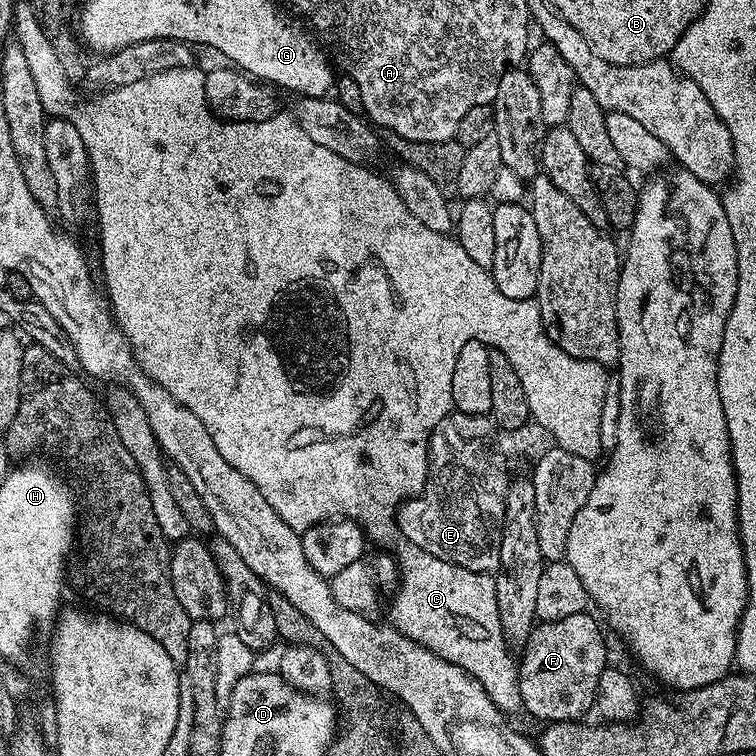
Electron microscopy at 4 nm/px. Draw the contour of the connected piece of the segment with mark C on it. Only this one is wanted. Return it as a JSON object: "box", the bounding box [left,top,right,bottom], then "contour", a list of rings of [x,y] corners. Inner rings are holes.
{"box":[80,66,522,713],"contour":[[[193,66],[154,72],[138,82],[111,88],[107,91],[106,103],[90,106],[90,110],[80,116],[83,123],[89,123],[86,139],[90,184],[94,189],[94,216],[96,212],[100,219],[100,264],[104,267],[104,284],[108,287],[106,300],[114,313],[115,323],[124,331],[124,337],[128,339],[144,373],[162,385],[178,403],[202,418],[202,426],[210,430],[210,438],[214,438],[218,454],[222,454],[222,458],[226,458],[234,470],[242,470],[242,474],[246,474],[246,478],[250,478],[250,482],[262,490],[264,499],[274,506],[274,510],[278,510],[278,518],[282,518],[282,522],[301,533],[324,520],[355,520],[365,537],[376,543],[373,545],[393,553],[399,564],[399,579],[396,597],[392,600],[392,627],[446,661],[461,665],[474,678],[478,678],[501,712],[515,708],[519,713],[522,708],[520,670],[499,621],[495,579],[489,573],[466,570],[454,562],[426,554],[426,550],[414,546],[400,533],[398,523],[400,505],[424,489],[428,477],[428,440],[432,431],[438,422],[442,422],[442,418],[453,411],[454,362],[458,362],[458,350],[470,342],[468,288],[492,288],[494,278],[491,271],[478,266],[478,262],[474,262],[474,258],[470,258],[470,254],[466,254],[466,250],[462,250],[460,243],[451,235],[430,230],[414,218],[396,193],[391,179],[383,180],[363,163],[347,161],[325,146],[318,146],[287,111],[281,110],[262,122],[221,120],[206,102],[205,71],[199,68]],[[422,254],[426,256],[428,264],[446,278],[446,284],[450,284],[448,288],[454,284],[454,292],[450,292],[454,294],[454,302],[448,302],[448,312],[434,310],[432,306],[432,300],[438,300],[440,304],[442,294],[448,292],[422,292],[422,272],[420,278],[408,278],[408,274],[402,272],[404,260],[418,256],[422,260]],[[446,262],[458,262],[454,282],[452,268],[448,280]]]}

